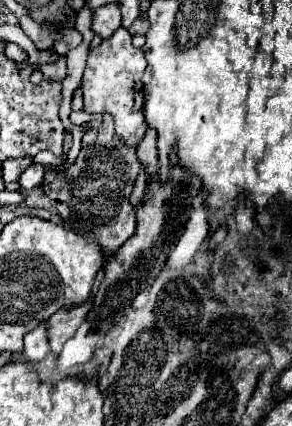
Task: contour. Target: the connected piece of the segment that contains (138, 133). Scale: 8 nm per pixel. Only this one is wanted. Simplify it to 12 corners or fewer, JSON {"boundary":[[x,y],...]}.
{"boundary":[[119,27],[89,51],[83,99],[109,113],[115,135],[139,145],[143,117],[141,49]]}

